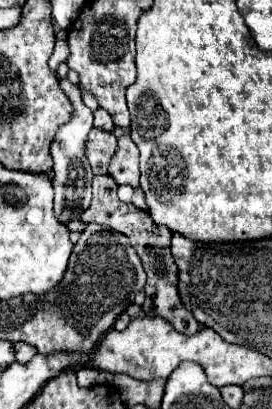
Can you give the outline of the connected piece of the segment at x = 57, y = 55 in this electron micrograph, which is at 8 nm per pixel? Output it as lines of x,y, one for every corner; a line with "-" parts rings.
60,30
56,34
56,41
55,41
53,54
49,59
49,66
55,74
59,65
67,61
67,58
70,53
67,40
64,39
67,38
67,34
68,33
65,30

